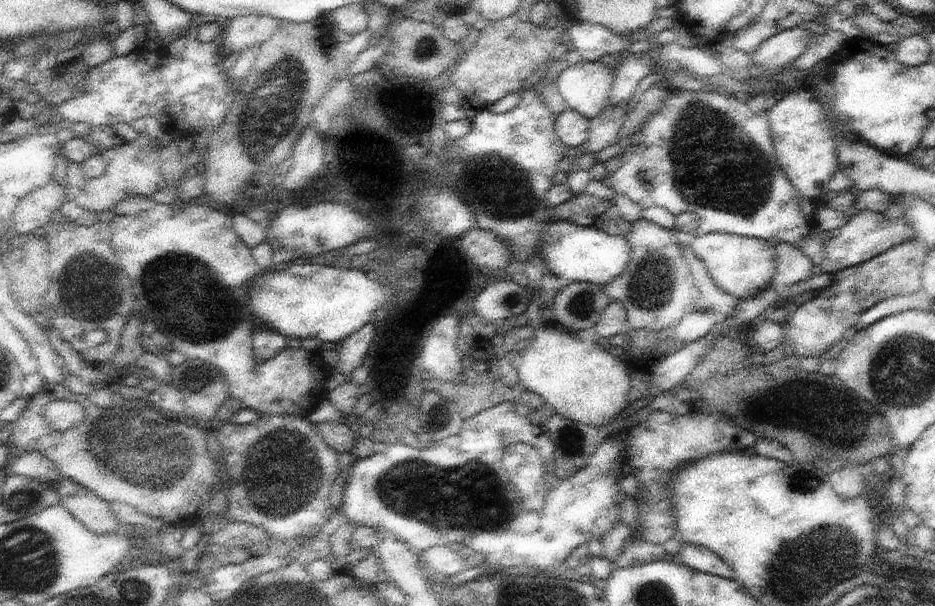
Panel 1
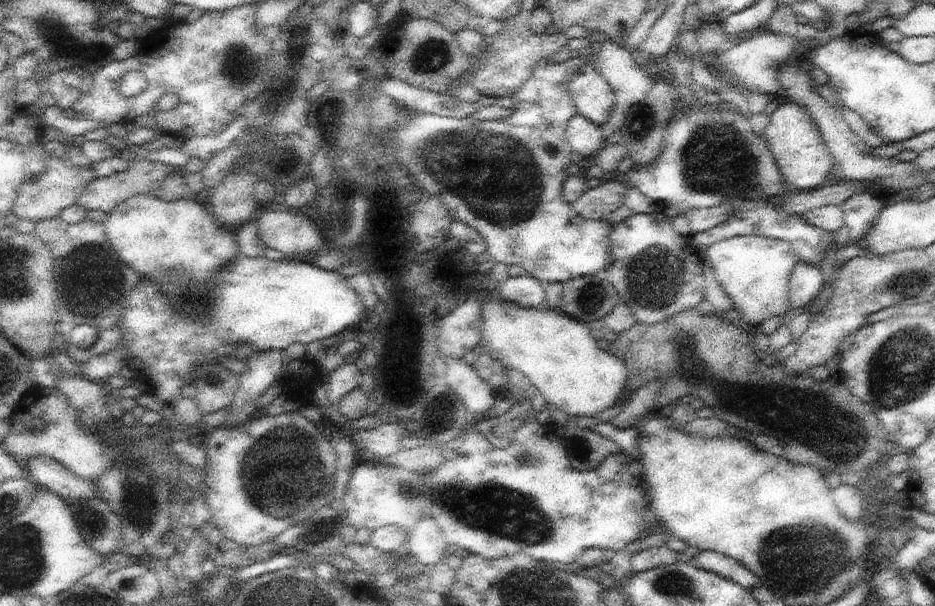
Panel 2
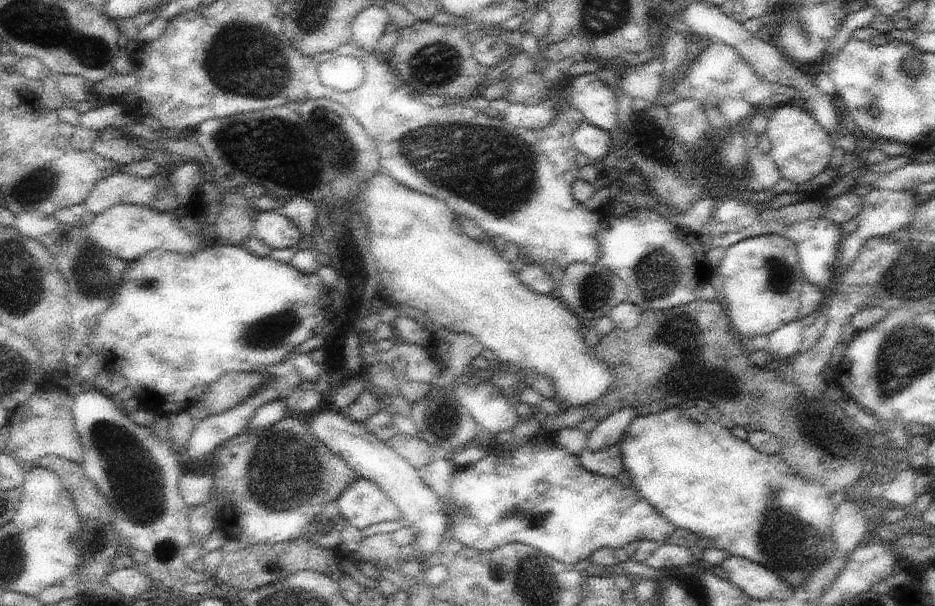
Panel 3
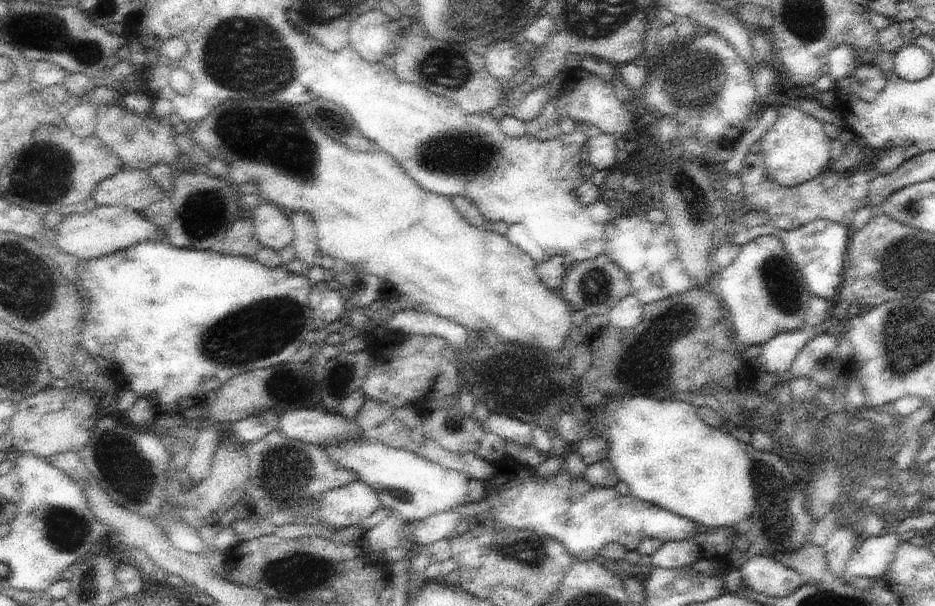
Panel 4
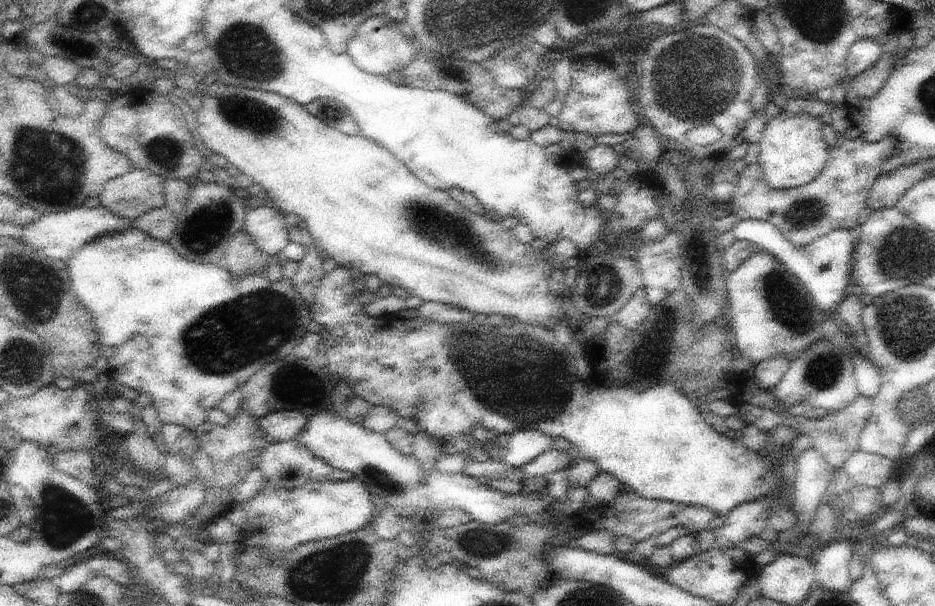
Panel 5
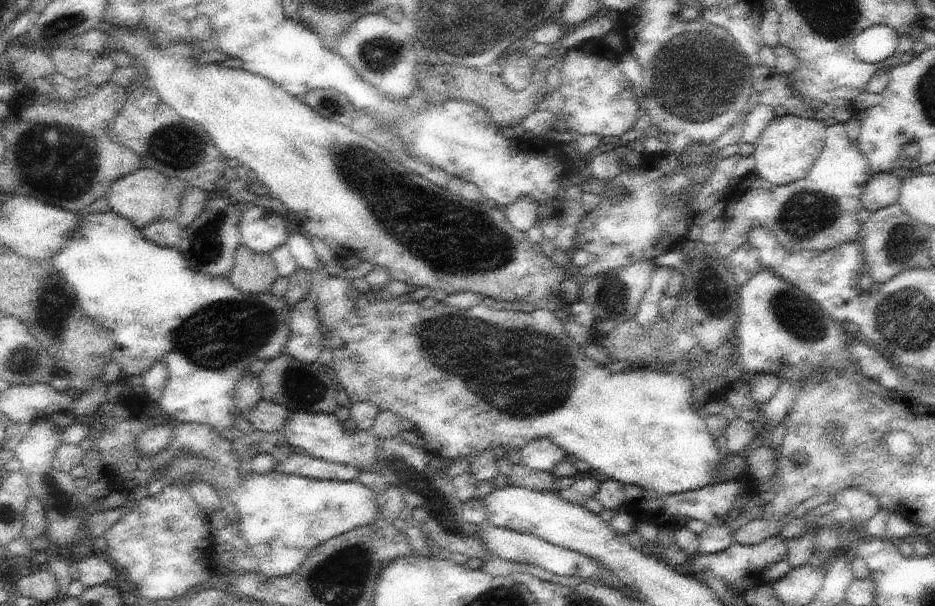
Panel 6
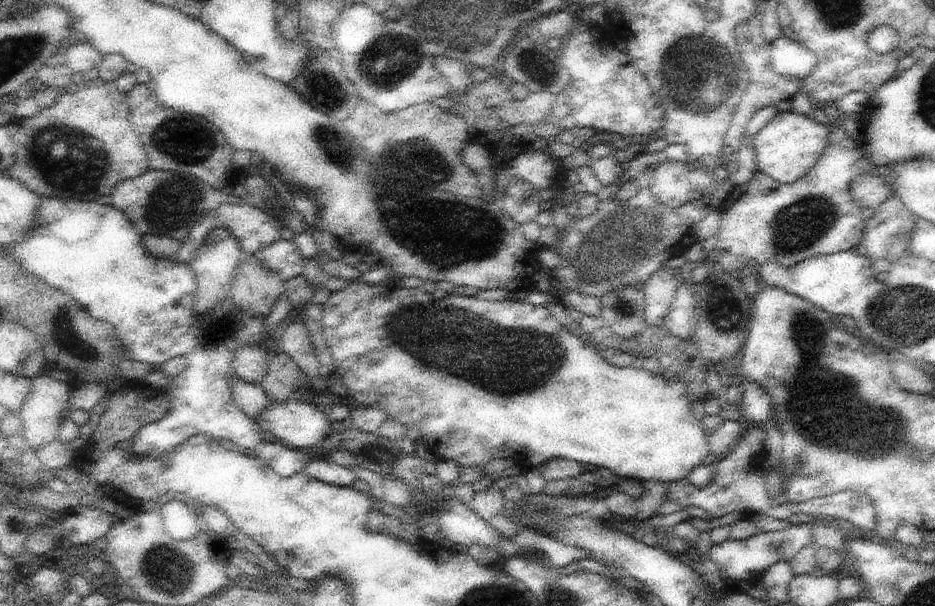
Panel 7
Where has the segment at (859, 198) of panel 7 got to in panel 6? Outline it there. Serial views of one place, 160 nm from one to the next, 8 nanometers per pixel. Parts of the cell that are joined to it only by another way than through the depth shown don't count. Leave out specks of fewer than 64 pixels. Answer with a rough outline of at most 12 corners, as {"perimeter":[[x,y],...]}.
{"perimeter":[[873,173],[860,195],[875,213],[899,202],[903,179]]}

